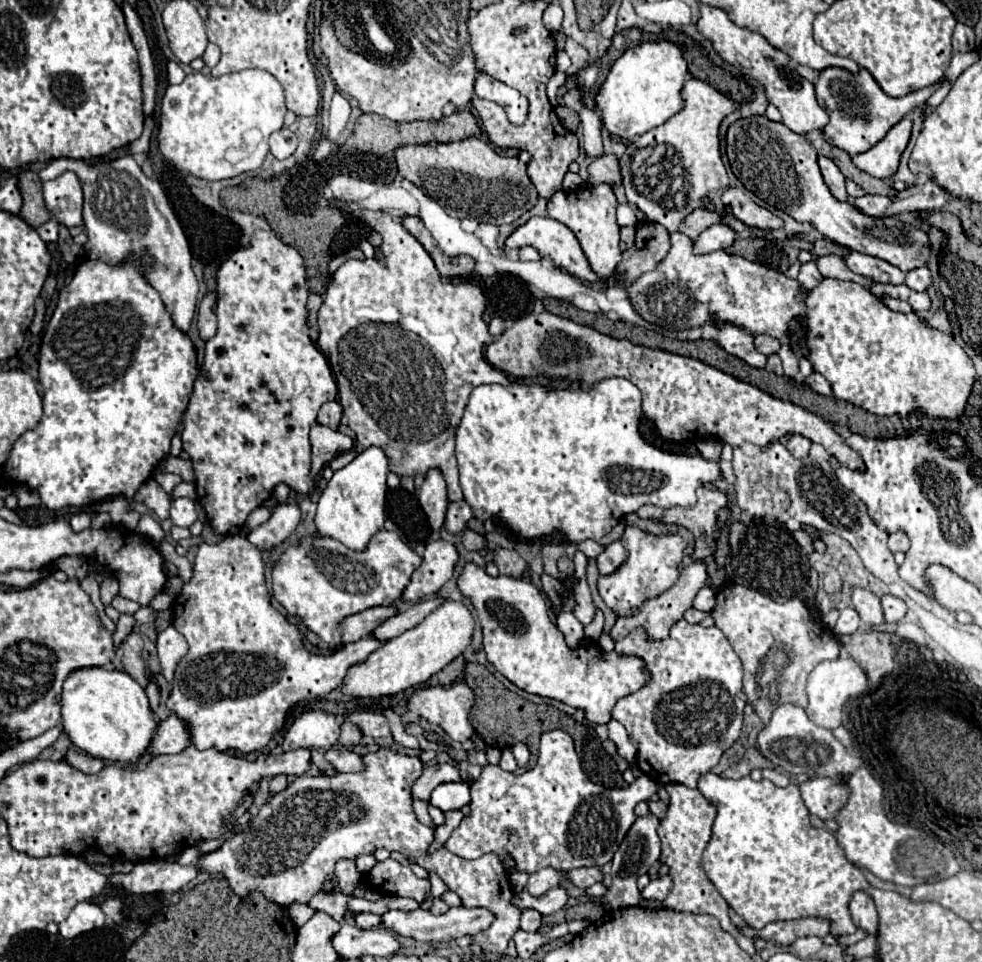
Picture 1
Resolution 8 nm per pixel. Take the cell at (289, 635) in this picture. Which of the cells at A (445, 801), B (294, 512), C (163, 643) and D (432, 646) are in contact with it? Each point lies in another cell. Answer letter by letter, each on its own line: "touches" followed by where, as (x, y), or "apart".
A: apart
B: touches (251, 542)
C: touches (182, 656)
D: touches (362, 662)

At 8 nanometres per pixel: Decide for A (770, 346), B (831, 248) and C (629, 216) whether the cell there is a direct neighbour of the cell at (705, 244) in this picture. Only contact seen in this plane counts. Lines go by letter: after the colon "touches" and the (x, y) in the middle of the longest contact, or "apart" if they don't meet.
A: apart
B: apart
C: apart

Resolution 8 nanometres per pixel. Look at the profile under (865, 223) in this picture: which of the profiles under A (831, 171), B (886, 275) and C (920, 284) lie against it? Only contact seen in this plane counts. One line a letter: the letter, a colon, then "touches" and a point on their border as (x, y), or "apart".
A: touches (828, 184)
B: touches (880, 258)
C: touches (914, 268)

